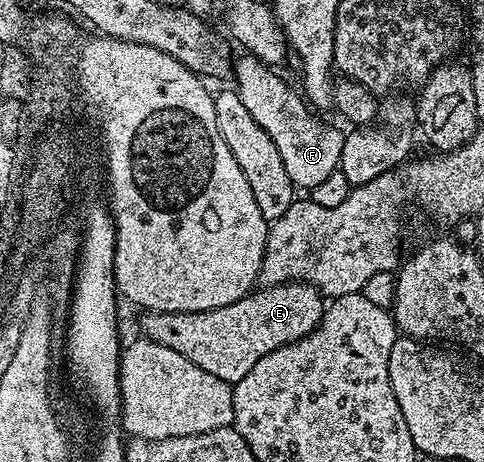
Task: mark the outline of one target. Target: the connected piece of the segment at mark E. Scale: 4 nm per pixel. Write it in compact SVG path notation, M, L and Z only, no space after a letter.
M295 282L292 284L271 284L259 287L249 296L232 302L232 306L220 306L216 310L200 310L199 312L146 312L142 320L141 335L160 346L168 346L168 350L176 350L176 354L184 354L192 366L200 366L200 370L208 370L216 378L228 385L236 385L264 354L272 354L272 350L280 350L280 346L288 346L300 338L304 338L322 321L324 297L317 288L310 284Z

